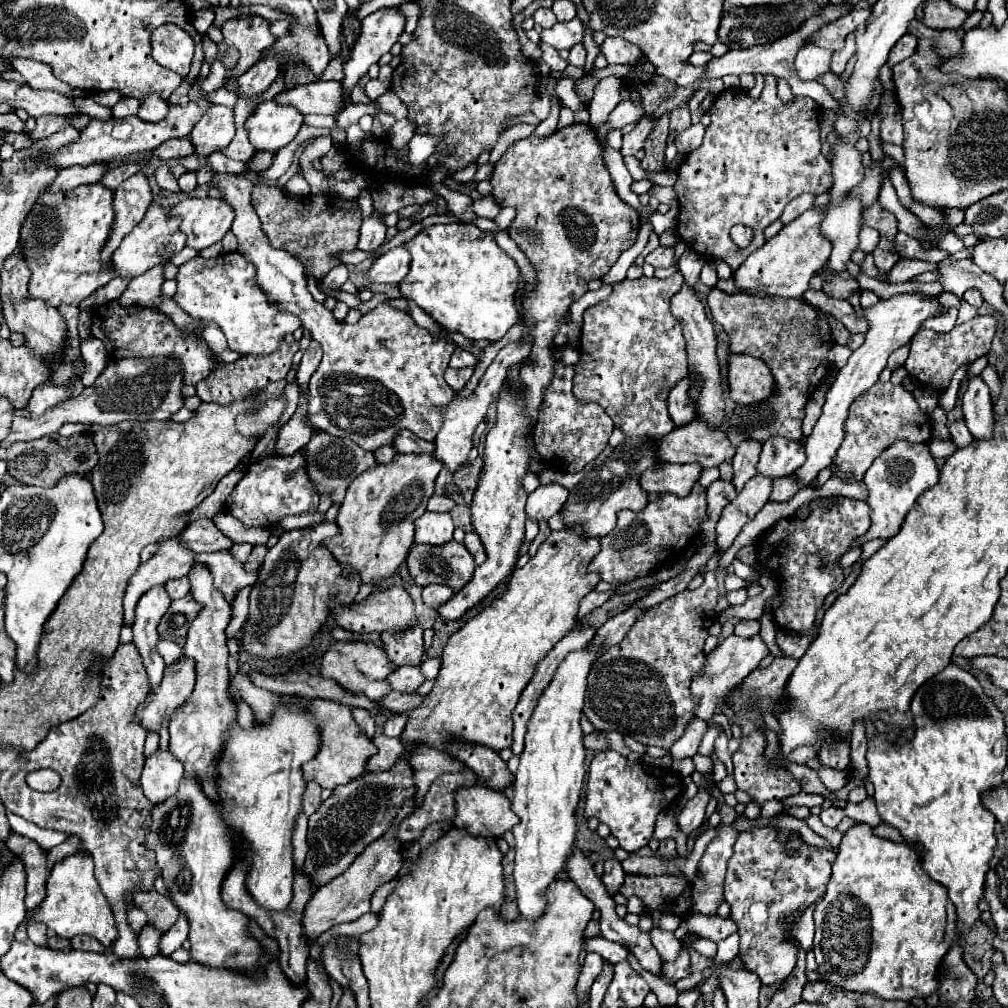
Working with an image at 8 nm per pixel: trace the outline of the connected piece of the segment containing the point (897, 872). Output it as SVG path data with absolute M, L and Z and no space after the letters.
M857 824L845 832L837 848L833 876L815 910L813 952L819 964L817 972L833 986L847 992L875 994L883 1000L905 1002L911 1002L913 998L927 998L937 992L937 972L957 936L955 926L955 906L949 900L945 886L933 882L921 868L917 848L907 842L895 844L879 838L873 834L871 826Z

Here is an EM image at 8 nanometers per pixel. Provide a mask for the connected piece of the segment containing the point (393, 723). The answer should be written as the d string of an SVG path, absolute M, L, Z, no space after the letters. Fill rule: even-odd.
M397 714L397 716L391 716L387 722L385 722L385 736L399 736L403 732L407 724L407 714Z

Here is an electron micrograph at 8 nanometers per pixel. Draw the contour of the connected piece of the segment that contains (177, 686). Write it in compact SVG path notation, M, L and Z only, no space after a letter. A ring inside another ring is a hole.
M181 658L167 666L161 684L137 706L137 720L149 732L159 732L165 714L173 714L181 702L191 694L195 686L195 662L191 658Z

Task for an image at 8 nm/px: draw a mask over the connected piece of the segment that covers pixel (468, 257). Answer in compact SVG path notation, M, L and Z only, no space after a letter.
M435 224L421 230L411 242L411 270L399 284L399 292L407 300L415 300L437 324L451 332L461 332L469 340L501 340L511 326L521 322L521 314L515 306L515 294L519 290L519 268L511 256L495 242L491 232L483 232L473 224Z

